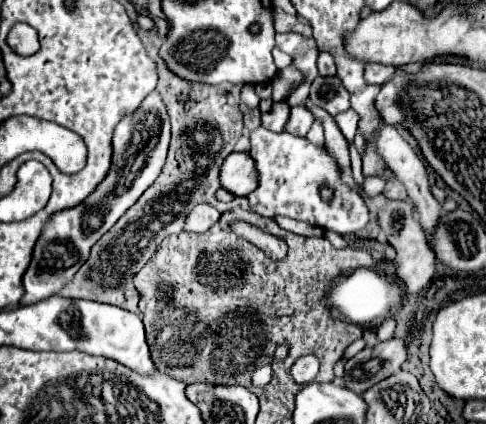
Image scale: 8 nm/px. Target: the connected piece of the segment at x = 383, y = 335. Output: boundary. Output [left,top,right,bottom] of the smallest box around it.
[378,318,396,342]

